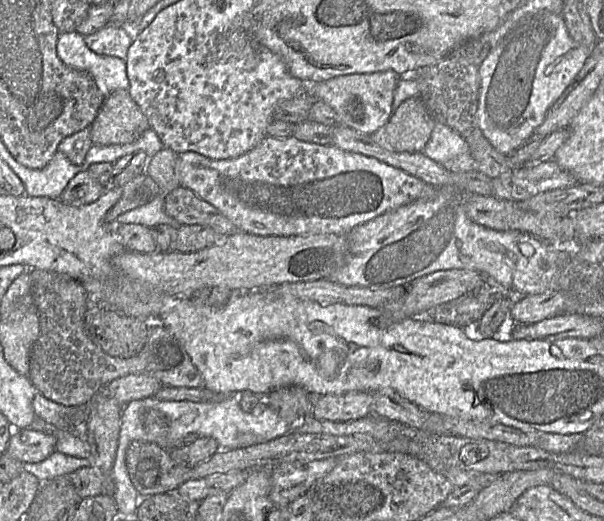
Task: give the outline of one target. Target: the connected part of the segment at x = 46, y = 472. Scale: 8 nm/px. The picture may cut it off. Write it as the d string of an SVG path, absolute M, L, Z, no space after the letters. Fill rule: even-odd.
M56 451L41 462L24 463L24 470L39 479L39 488L43 485L42 482L62 475L68 476L83 467L92 467L89 458L78 458Z

